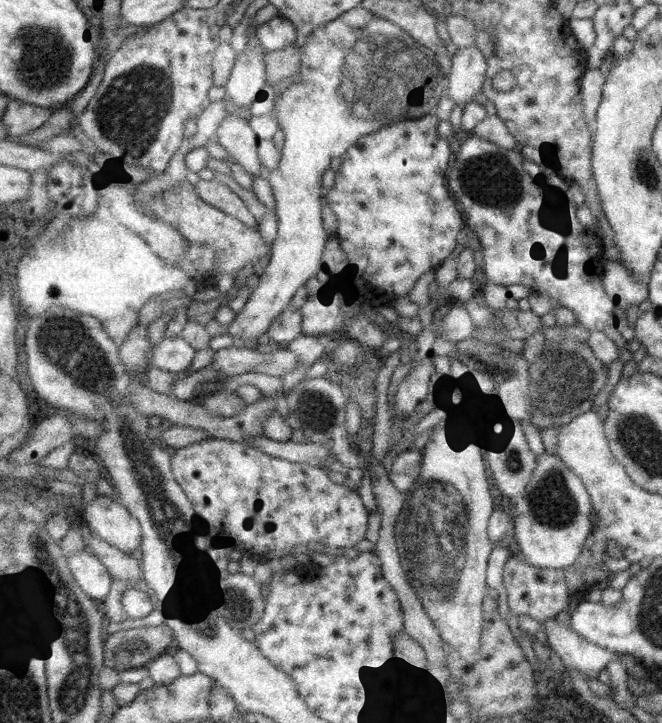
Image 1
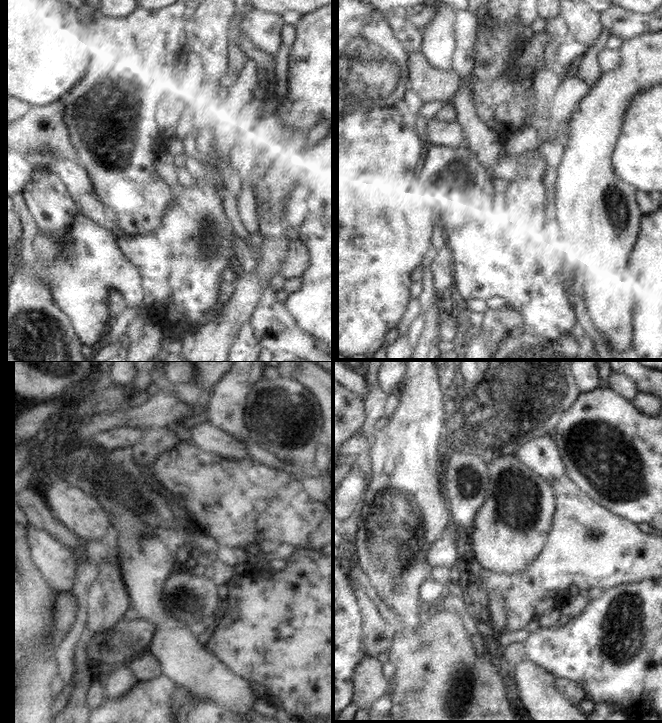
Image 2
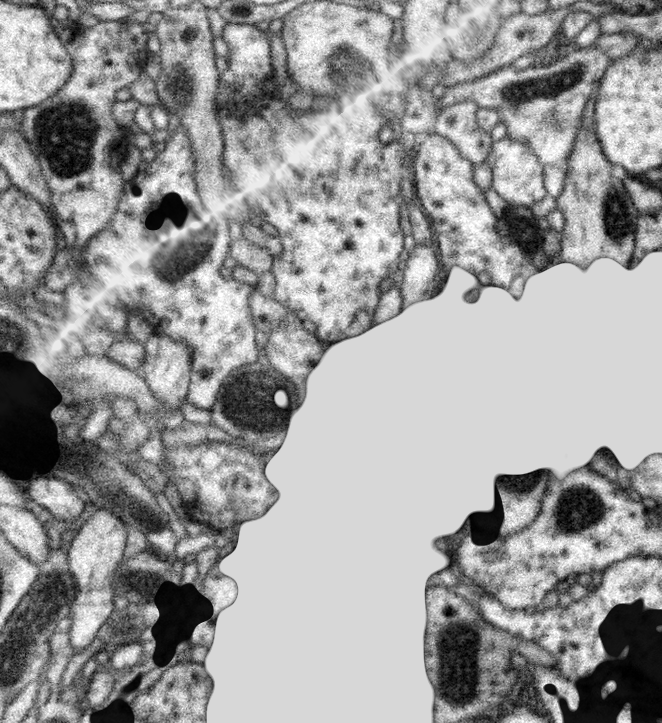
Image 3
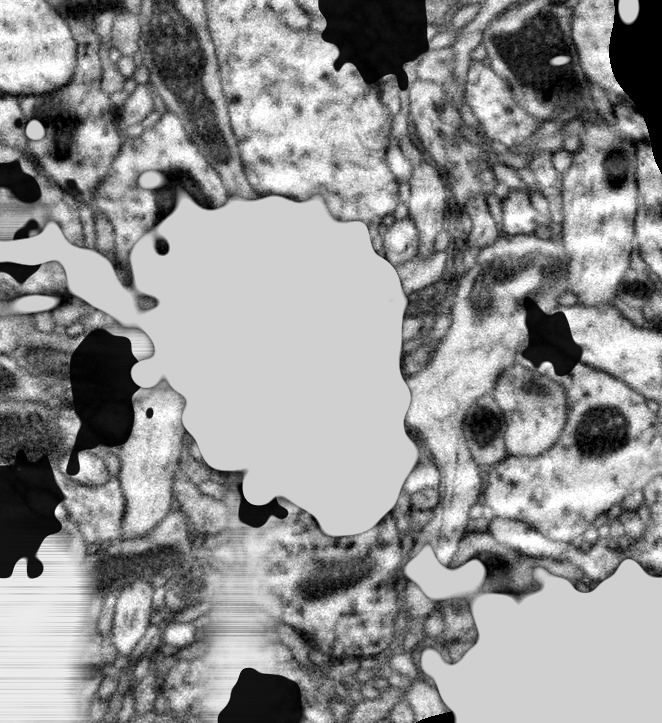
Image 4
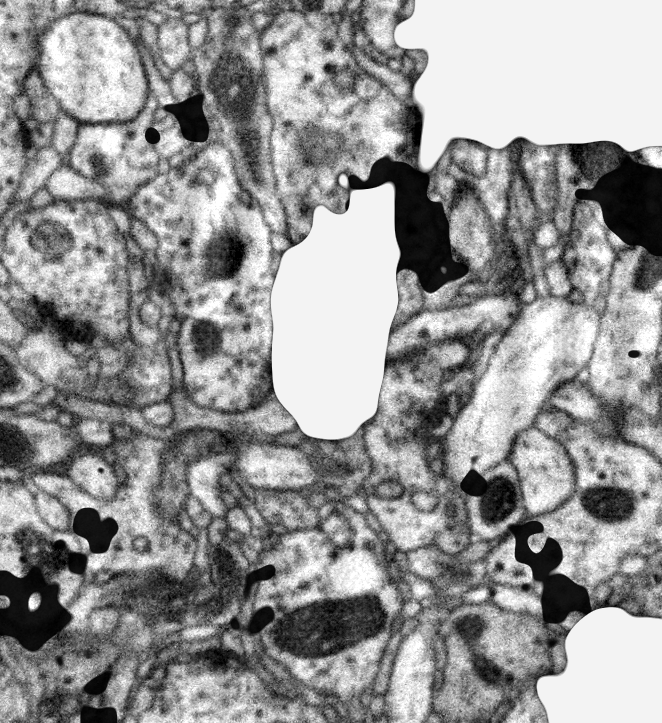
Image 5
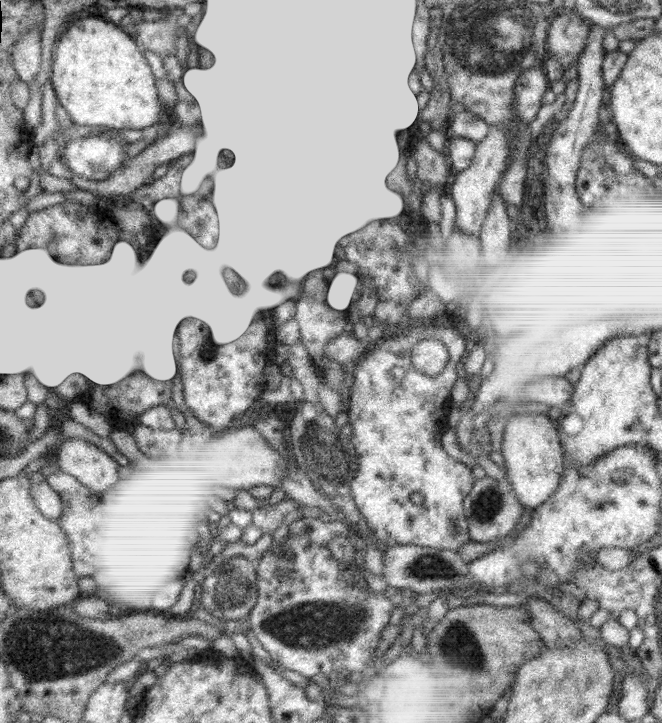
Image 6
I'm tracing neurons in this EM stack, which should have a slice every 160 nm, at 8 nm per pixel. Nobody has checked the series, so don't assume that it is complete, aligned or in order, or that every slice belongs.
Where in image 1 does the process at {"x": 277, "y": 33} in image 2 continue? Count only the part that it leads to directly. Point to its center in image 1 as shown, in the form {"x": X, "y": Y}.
{"x": 279, "y": 34}

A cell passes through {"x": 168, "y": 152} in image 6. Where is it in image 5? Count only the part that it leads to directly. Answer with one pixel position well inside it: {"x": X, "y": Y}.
{"x": 66, "y": 184}

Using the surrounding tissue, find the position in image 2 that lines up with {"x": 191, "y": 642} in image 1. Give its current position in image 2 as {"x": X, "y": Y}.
{"x": 156, "y": 645}

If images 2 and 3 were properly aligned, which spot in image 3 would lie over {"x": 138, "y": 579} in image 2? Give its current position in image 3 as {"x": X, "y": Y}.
{"x": 124, "y": 570}

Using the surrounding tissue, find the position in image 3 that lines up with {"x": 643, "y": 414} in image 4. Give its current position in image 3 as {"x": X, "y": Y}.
{"x": 614, "y": 492}

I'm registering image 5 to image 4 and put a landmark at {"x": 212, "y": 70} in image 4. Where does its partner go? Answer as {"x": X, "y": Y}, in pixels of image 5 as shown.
{"x": 268, "y": 108}

